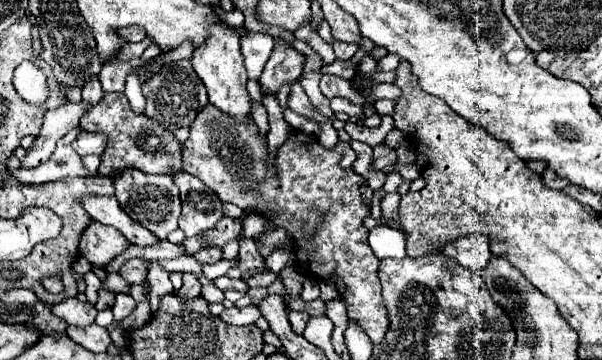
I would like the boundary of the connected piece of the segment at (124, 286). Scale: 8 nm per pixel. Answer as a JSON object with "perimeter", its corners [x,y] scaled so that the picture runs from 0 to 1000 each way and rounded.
{"perimeter":[[[178,761],[178,772],[171,778],[171,800],[184,811],[214,811],[214,789],[198,761]]]}

